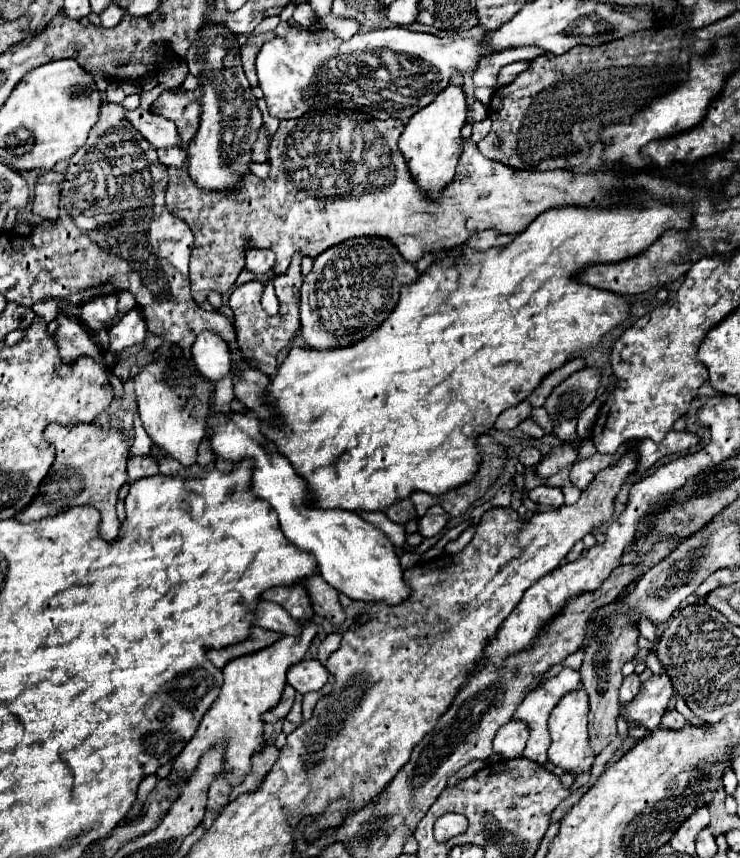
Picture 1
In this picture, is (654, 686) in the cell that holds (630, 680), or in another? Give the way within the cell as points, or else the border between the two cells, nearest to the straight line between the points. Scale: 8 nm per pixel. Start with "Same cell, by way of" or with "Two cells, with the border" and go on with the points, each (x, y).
Two cells, with the border (622, 704), (626, 705), (627, 703), (632, 702), (634, 698), (636, 698), (637, 693), (640, 691), (642, 683)

